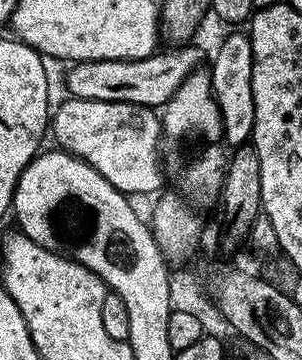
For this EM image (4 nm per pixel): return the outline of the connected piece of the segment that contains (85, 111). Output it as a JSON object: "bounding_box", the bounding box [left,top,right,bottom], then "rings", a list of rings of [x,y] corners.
{"bounding_box":[52,96,164,195],"rings":[[[67,96],[62,106],[55,108],[52,113],[52,137],[55,137],[57,148],[71,153],[84,163],[88,163],[112,187],[127,195],[134,193],[157,194],[164,185],[164,165],[160,160],[160,146],[164,140],[162,136],[162,123],[159,114],[147,105],[133,105],[132,103],[112,103],[111,101],[93,101]]]}

